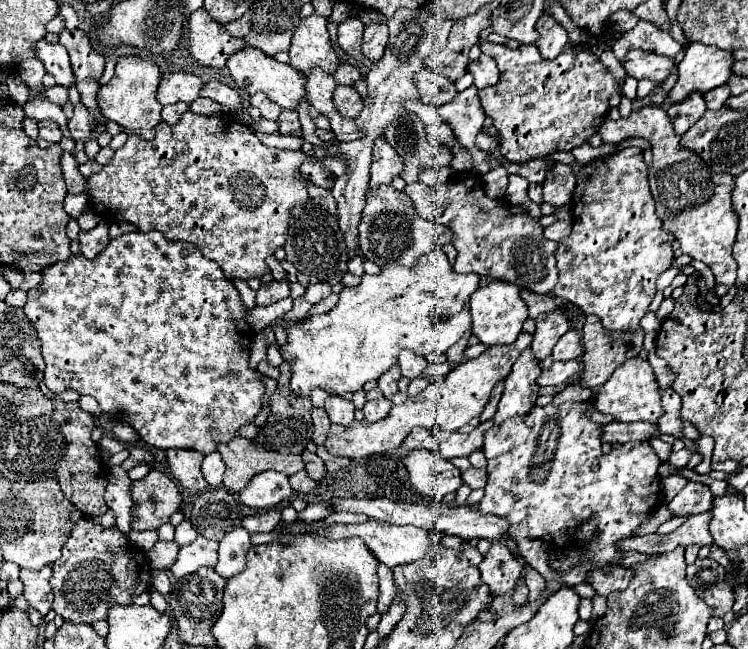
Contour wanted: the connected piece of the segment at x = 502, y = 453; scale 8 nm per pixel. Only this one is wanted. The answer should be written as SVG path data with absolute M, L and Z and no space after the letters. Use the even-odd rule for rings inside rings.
M570 400L560 406L536 406L526 418L508 418L502 424L494 424L484 432L484 454L488 458L488 484L486 494L478 508L504 516L512 526L508 536L512 540L538 538L548 542L552 548L572 548L576 530L596 518L598 536L582 546L582 562L594 560L594 568L610 566L622 552L614 546L622 538L632 538L632 530L648 520L658 506L658 466L660 460L648 442L630 442L612 448L608 454L602 452L600 432L603 424L588 418L590 400Z

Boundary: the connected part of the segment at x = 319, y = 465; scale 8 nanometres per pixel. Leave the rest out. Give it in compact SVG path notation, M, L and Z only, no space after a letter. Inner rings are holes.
M304 450L304 452L302 452L302 462L304 462L304 470L308 472L308 476L310 476L312 480L320 482L320 480L326 476L324 462L322 462L316 454L312 454L312 452Z

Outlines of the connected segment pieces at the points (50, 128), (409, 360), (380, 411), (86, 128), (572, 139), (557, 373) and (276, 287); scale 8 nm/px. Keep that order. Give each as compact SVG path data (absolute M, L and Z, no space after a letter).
M44 120L44 122L40 122L38 126L40 126L40 136L42 136L44 140L48 140L48 142L52 142L52 144L62 140L62 132L60 132L60 128L58 128L56 122Z
M402 350L402 352L400 352L400 360L398 360L398 364L400 364L402 376L408 376L408 378L416 378L416 376L420 376L422 370L428 366L428 362L426 362L422 356L414 354L412 350Z
M378 398L378 400L368 400L364 404L362 412L364 412L364 418L368 422L378 422L378 420L382 420L382 418L388 416L390 408L392 408L392 402L388 398Z
M80 102L78 106L74 106L74 114L68 122L68 128L70 128L70 134L72 134L72 140L88 140L92 136L92 128L96 126L92 114L88 112L88 108Z
M480 40L480 48L484 54L492 56L500 68L498 84L478 90L478 97L482 102L482 110L486 116L494 120L494 126L500 134L502 146L500 154L512 164L526 164L534 158L544 158L556 150L572 150L590 140L598 132L598 126L606 118L610 110L610 96L620 92L620 82L614 80L608 70L600 64L600 60L588 52L582 44L568 44L562 54L554 60L544 60L534 44L520 46L510 50L502 44L492 44L488 40Z
M576 360L554 362L550 368L542 370L538 376L538 386L566 386L580 374L580 364Z
M272 280L268 284L262 284L260 290L256 292L256 304L258 306L270 306L282 298L290 296L290 290L288 290L288 280Z

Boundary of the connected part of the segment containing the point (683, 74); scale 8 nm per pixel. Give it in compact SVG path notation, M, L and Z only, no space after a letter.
M690 42L678 66L678 82L670 90L672 102L682 102L692 92L708 92L722 86L732 76L732 52Z

